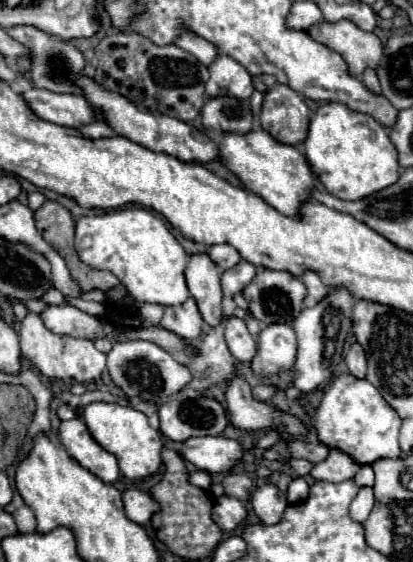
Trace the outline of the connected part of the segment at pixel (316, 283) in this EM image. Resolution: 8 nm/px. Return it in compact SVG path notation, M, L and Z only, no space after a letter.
M306 271L300 275L300 281L306 285L306 301L304 307L314 307L330 289L320 281L320 277L314 271Z

